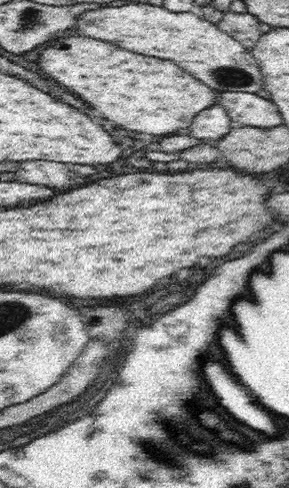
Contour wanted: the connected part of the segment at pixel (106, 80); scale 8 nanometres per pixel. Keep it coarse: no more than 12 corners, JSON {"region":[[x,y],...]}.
{"region":[[92,37],[40,67],[112,123],[188,129],[216,91],[168,59]]}

